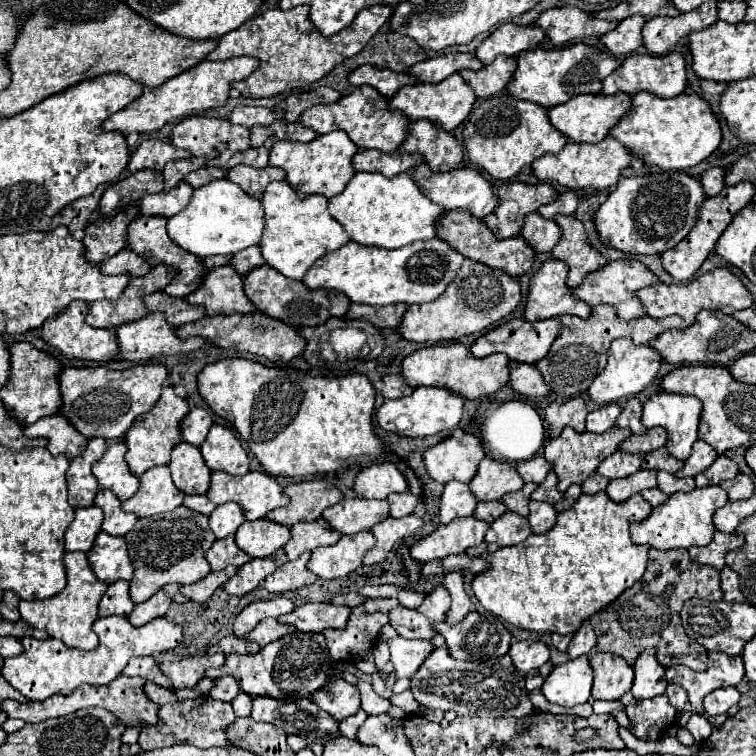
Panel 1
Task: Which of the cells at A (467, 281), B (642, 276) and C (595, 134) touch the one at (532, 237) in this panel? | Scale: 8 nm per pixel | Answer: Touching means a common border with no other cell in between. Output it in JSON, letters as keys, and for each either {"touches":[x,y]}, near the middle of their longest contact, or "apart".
{"A":"apart","B":"apart","C":"apart"}

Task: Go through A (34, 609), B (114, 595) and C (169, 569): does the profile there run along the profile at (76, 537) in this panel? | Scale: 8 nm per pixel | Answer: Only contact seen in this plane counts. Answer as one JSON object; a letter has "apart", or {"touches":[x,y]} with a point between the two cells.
{"A":{"touches":[77,550]},"B":"apart","C":"apart"}

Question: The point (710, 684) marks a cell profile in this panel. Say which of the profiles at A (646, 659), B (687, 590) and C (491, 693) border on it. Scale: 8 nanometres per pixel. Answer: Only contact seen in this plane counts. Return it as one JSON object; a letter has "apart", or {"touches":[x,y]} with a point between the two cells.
{"A":{"touches":[666,676]},"B":{"touches":[689,666]},"C":"apart"}

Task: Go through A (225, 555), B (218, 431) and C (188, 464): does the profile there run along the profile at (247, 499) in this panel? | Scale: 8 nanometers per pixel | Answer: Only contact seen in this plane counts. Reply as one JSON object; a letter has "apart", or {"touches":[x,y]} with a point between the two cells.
{"A":"apart","B":{"touches":[231,474]},"C":{"touches":[209,483]}}

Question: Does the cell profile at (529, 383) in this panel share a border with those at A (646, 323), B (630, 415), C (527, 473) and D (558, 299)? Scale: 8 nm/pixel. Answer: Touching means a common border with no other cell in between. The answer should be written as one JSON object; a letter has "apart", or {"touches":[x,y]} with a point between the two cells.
{"A":{"touches":[543,377]},"B":"apart","C":"apart","D":"apart"}

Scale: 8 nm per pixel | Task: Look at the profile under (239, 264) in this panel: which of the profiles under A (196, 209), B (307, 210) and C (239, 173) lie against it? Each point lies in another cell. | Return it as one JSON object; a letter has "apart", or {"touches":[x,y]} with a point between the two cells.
{"A":{"touches":[245,248]},"B":{"touches":[262,254]},"C":"apart"}

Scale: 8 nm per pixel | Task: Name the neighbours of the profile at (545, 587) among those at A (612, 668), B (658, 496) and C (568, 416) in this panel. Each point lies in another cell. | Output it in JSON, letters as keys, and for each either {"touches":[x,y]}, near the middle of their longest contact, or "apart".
{"A":"apart","B":{"touches":[646,500]},"C":"apart"}

